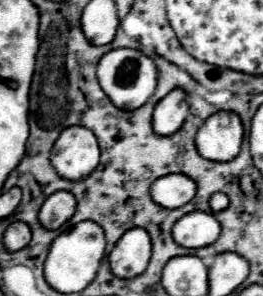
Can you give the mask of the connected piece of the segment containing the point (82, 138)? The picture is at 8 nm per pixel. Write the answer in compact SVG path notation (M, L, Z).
M67 127L51 149L51 165L57 175L81 181L99 165L99 145L87 127Z

